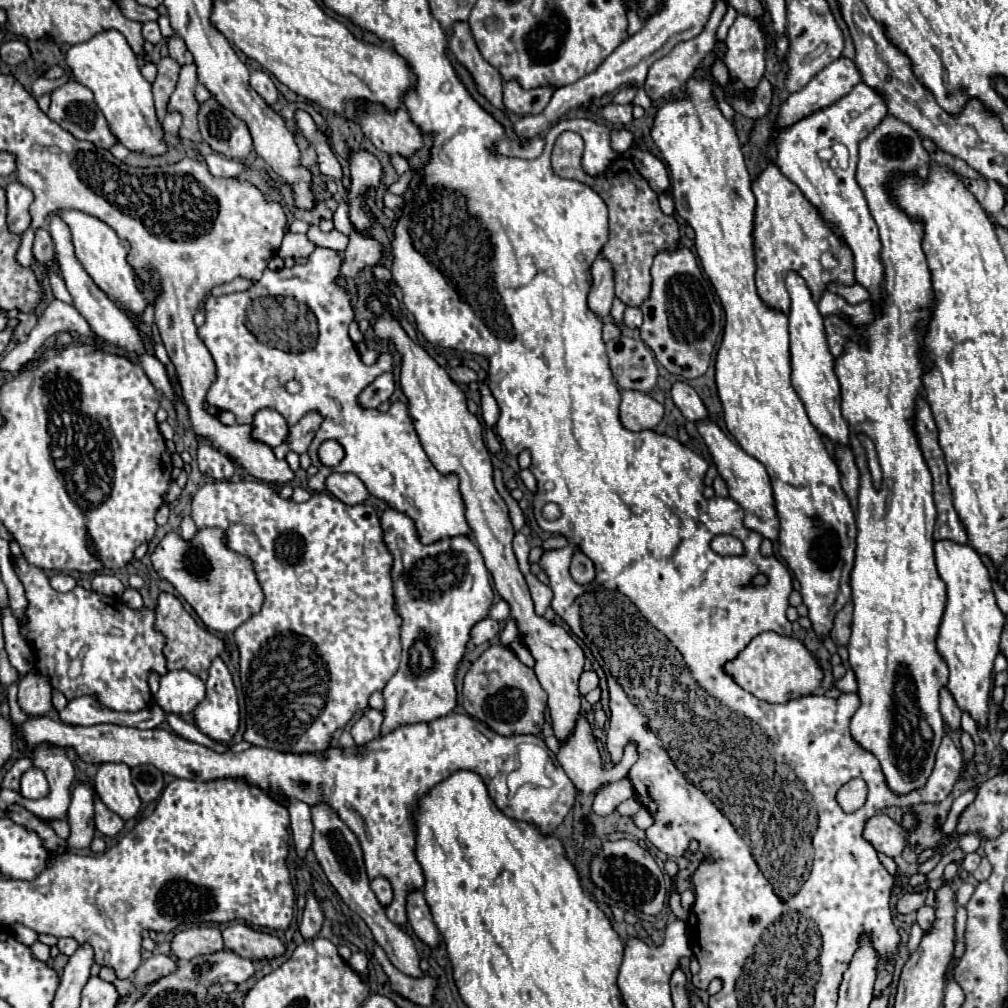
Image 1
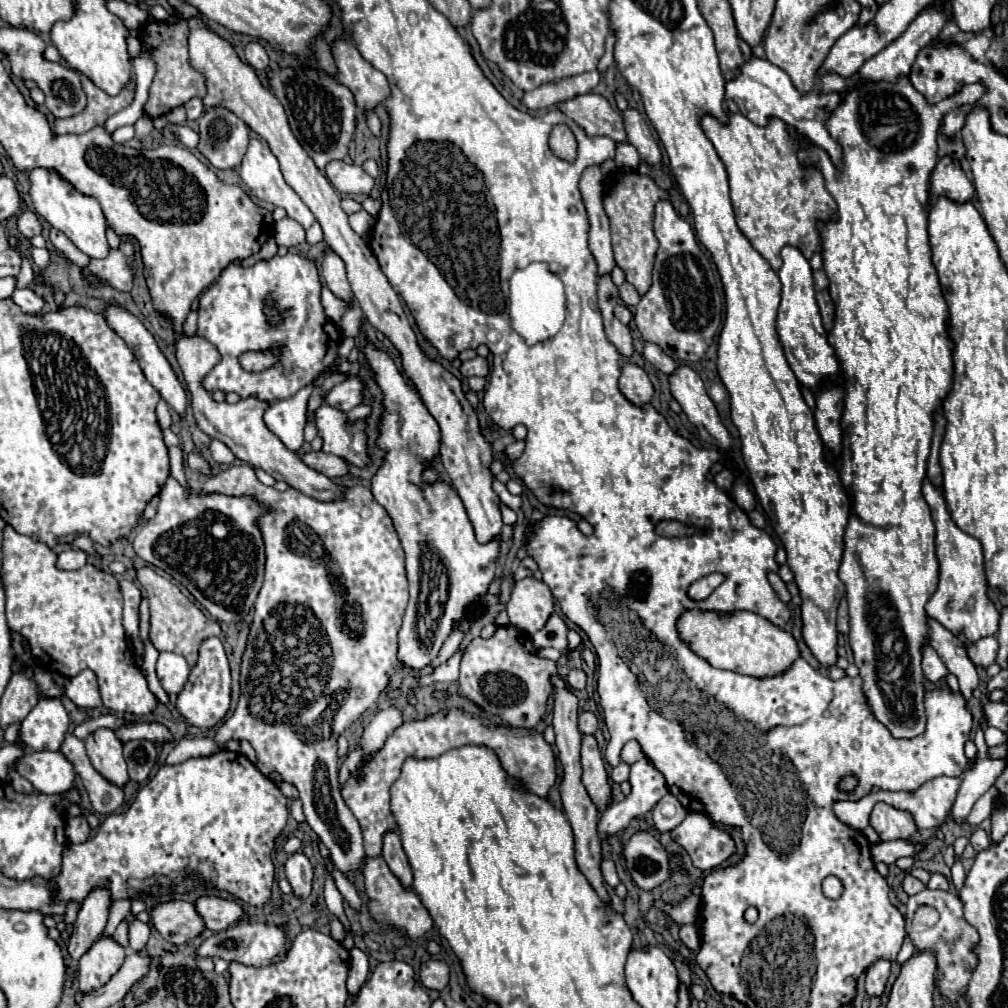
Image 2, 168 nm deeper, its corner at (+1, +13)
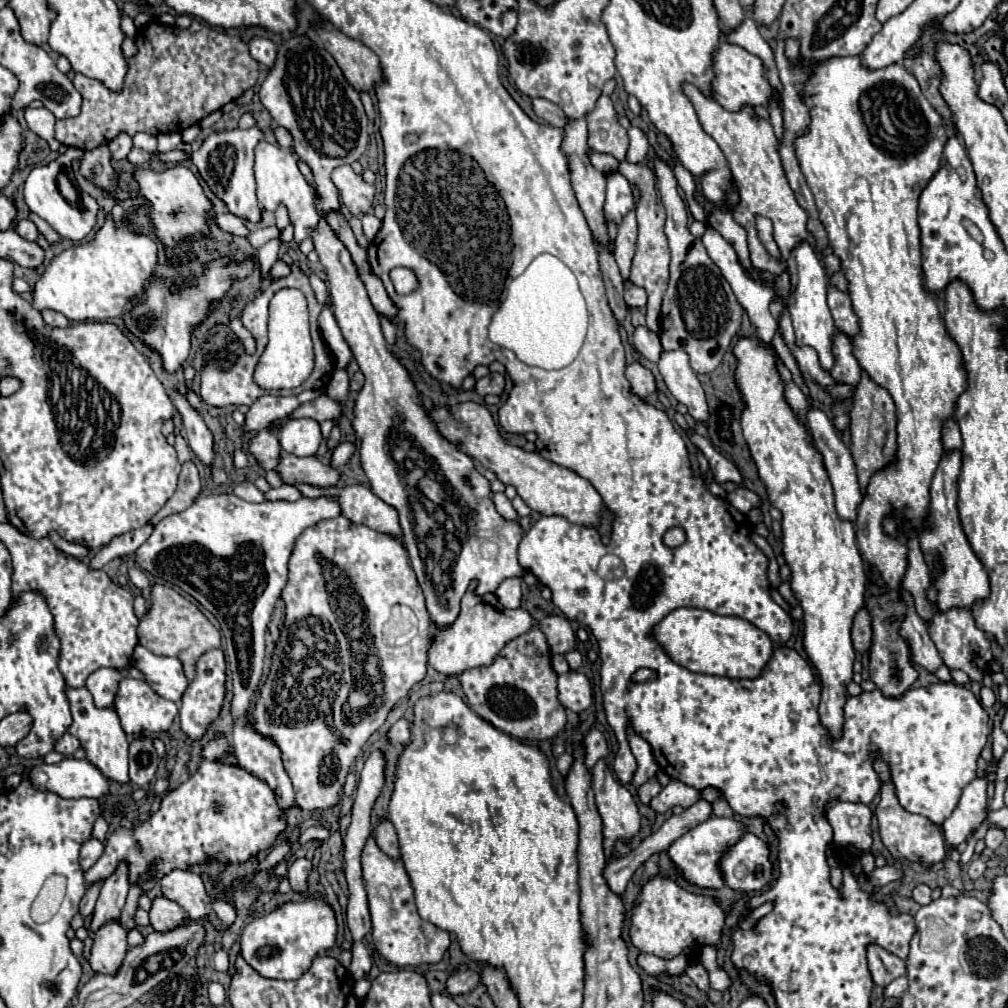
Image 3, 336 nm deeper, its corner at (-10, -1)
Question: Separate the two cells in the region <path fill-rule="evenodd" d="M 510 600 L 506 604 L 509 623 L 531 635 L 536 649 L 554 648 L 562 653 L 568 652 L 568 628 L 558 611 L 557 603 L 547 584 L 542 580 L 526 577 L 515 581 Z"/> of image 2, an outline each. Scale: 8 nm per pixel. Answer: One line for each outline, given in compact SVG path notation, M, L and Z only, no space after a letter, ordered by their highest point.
M526 577L515 581L510 600L506 604L509 623L532 635L542 630L549 617L558 611L557 603L547 584Z
M557 611L549 617L549 621L542 630L531 635L531 639L536 649L550 647L565 654L568 652L568 631L561 612Z

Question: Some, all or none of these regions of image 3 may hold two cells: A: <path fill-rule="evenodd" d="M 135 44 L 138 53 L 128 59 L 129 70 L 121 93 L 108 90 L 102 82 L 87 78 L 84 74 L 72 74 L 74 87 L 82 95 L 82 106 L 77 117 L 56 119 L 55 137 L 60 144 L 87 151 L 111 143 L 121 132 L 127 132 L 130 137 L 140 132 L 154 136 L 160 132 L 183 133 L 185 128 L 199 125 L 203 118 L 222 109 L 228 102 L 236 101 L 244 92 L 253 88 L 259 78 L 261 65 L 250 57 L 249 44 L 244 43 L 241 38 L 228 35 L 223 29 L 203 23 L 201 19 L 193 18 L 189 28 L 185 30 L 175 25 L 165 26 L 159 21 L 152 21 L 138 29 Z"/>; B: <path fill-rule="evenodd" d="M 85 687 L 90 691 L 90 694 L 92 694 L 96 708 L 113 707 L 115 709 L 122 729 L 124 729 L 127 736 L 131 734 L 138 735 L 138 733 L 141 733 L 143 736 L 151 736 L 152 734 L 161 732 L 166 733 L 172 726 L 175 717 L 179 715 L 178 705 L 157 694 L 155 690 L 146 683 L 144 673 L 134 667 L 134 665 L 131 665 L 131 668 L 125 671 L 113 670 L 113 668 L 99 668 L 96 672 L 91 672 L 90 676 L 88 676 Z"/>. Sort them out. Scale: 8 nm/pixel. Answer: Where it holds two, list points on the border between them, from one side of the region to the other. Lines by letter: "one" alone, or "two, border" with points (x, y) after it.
A: one
B: two, border (144, 681), (124, 675), (119, 680), (113, 695), (114, 698), (111, 703), (113, 706)

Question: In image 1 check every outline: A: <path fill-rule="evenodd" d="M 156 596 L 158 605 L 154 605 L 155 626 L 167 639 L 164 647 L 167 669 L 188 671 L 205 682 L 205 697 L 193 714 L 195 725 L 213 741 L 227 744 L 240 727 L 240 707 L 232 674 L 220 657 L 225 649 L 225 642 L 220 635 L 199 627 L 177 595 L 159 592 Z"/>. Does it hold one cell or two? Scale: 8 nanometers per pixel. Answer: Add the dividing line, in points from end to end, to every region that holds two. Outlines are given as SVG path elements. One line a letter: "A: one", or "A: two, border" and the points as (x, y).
A: two, border (219, 656), (209, 664), (208, 676), (205, 681)

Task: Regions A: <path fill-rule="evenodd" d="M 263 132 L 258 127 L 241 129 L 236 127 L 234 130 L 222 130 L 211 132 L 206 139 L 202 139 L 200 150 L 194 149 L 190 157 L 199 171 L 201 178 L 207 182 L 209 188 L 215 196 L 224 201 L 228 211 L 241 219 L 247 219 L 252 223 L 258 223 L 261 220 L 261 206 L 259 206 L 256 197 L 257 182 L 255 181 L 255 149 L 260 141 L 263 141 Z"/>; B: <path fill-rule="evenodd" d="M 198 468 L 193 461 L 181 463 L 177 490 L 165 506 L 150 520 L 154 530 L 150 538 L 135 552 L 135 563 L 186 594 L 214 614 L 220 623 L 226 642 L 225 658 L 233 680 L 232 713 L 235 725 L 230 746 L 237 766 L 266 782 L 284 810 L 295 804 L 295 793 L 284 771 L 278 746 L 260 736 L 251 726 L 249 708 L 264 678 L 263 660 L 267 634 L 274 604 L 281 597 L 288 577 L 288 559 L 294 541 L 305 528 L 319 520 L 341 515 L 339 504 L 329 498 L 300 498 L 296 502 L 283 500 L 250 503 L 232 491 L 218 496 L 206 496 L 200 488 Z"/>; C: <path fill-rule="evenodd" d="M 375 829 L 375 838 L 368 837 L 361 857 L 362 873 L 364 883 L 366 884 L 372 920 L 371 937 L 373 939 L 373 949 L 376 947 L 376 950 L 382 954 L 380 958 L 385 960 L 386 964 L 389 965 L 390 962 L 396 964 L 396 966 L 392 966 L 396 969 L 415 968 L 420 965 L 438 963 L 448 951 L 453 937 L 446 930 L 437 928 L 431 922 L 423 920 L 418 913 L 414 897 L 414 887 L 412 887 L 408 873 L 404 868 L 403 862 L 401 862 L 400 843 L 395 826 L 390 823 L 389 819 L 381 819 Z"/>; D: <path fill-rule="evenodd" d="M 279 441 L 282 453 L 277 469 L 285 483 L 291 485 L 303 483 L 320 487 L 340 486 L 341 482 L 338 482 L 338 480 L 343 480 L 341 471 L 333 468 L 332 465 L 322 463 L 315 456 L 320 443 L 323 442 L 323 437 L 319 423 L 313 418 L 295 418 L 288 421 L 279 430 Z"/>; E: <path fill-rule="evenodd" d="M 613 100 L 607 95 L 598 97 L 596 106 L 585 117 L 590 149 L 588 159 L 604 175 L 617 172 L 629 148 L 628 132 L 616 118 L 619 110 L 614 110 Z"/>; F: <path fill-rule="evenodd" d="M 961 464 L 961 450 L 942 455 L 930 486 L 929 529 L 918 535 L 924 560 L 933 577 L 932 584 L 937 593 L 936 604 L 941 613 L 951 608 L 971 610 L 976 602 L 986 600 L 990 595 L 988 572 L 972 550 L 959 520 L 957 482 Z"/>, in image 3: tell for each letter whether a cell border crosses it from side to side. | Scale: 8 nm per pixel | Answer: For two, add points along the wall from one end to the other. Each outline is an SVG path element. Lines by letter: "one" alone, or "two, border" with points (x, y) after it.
A: one
B: two, border (202, 494), (182, 511), (171, 513), (154, 525)
C: two, border (375, 838), (375, 843), (385, 853), (394, 860), (400, 859)
D: two, border (282, 452), (284, 450), (300, 457), (314, 456)
E: two, border (590, 150), (609, 153), (620, 161)
F: one

